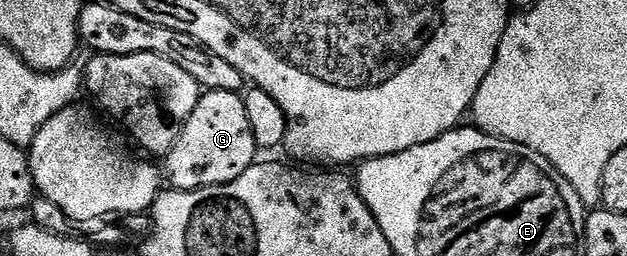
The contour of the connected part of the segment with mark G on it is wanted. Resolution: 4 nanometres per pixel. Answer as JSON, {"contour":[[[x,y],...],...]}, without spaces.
{"contour":[[[210,89],[202,92],[199,103],[195,103],[195,111],[191,111],[191,119],[183,127],[175,147],[164,158],[163,169],[167,181],[175,189],[202,189],[231,183],[231,179],[239,179],[243,171],[247,171],[258,160],[259,150],[255,143],[255,135],[251,135],[251,122],[247,119],[245,98],[241,93]]]}

